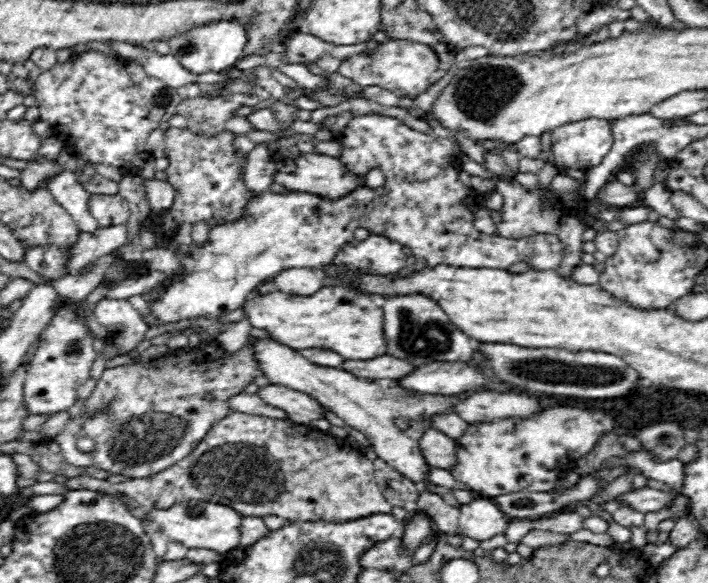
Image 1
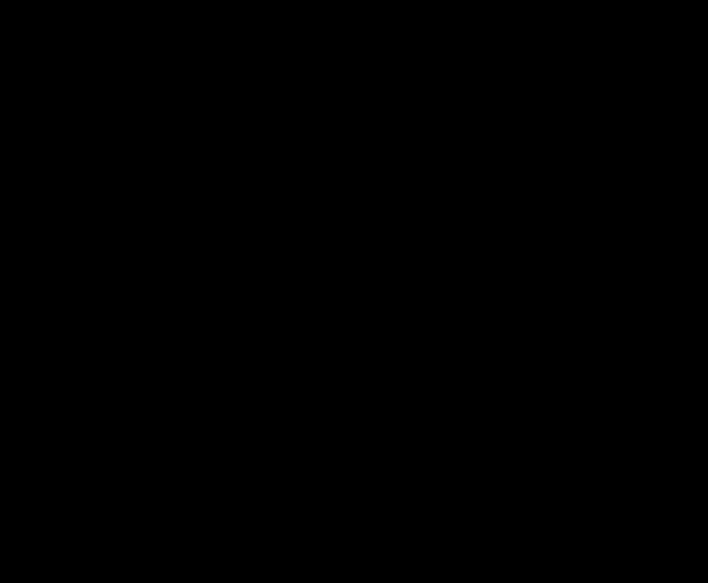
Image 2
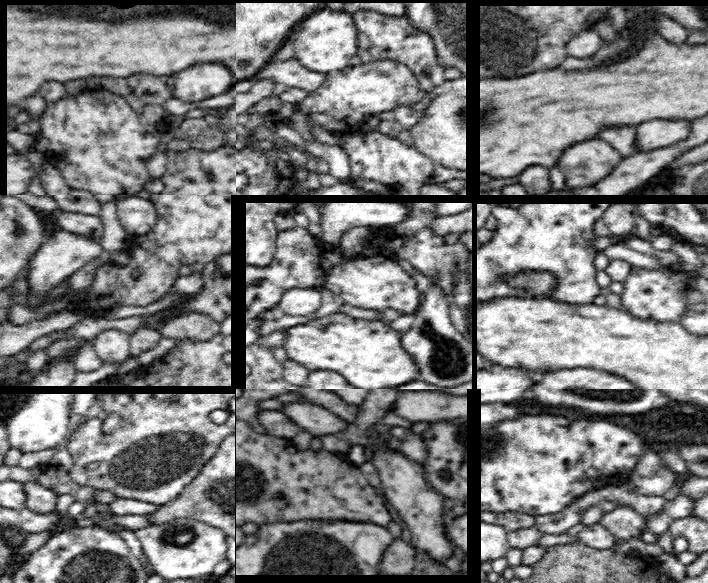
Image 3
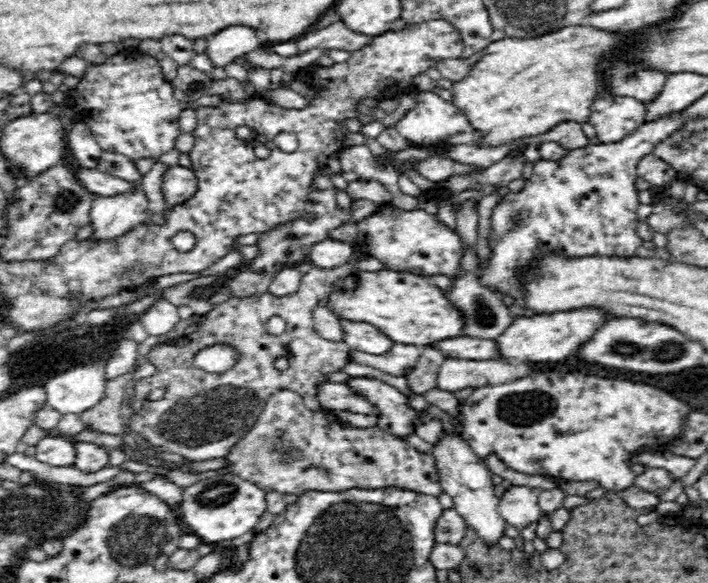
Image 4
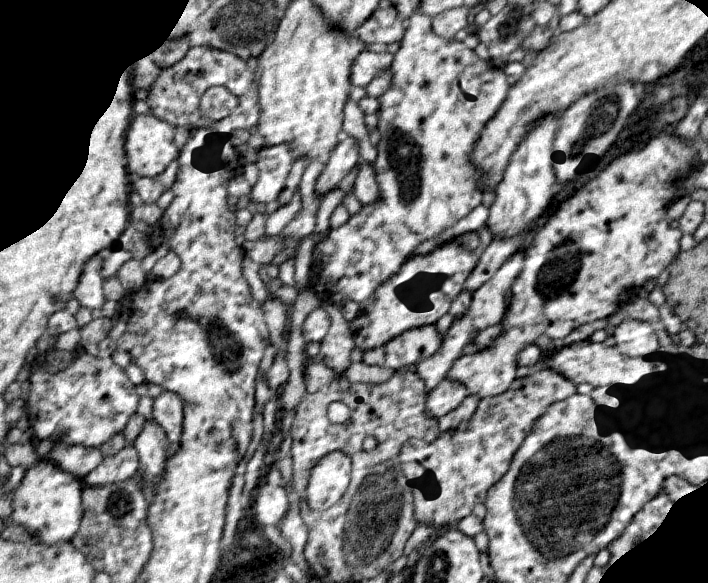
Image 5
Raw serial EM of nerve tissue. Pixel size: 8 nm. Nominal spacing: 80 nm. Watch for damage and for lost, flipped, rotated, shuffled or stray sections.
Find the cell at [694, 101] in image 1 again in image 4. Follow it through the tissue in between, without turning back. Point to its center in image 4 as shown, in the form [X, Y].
[683, 90]

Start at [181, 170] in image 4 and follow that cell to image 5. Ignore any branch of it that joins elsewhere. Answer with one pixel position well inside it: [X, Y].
[168, 411]

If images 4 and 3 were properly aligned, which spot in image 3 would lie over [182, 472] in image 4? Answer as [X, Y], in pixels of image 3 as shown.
[137, 513]

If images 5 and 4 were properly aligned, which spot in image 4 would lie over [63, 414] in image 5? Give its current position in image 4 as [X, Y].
[104, 107]

